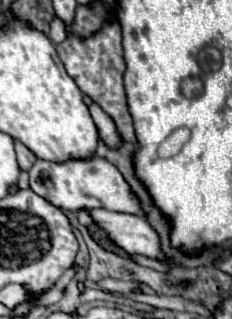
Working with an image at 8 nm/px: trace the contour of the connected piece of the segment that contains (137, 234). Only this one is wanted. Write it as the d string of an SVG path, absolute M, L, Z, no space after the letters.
M86 209L86 211L116 247L124 249L126 253L140 253L150 259L162 259L158 235L142 217L108 209Z

